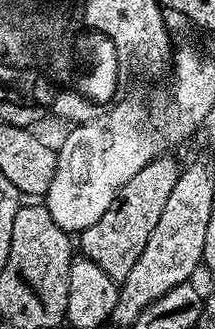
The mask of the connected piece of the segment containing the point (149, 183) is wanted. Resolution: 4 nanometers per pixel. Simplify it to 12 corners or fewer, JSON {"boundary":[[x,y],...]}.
{"boundary":[[163,155],[81,233],[81,256],[122,282],[140,259],[180,164]]}

